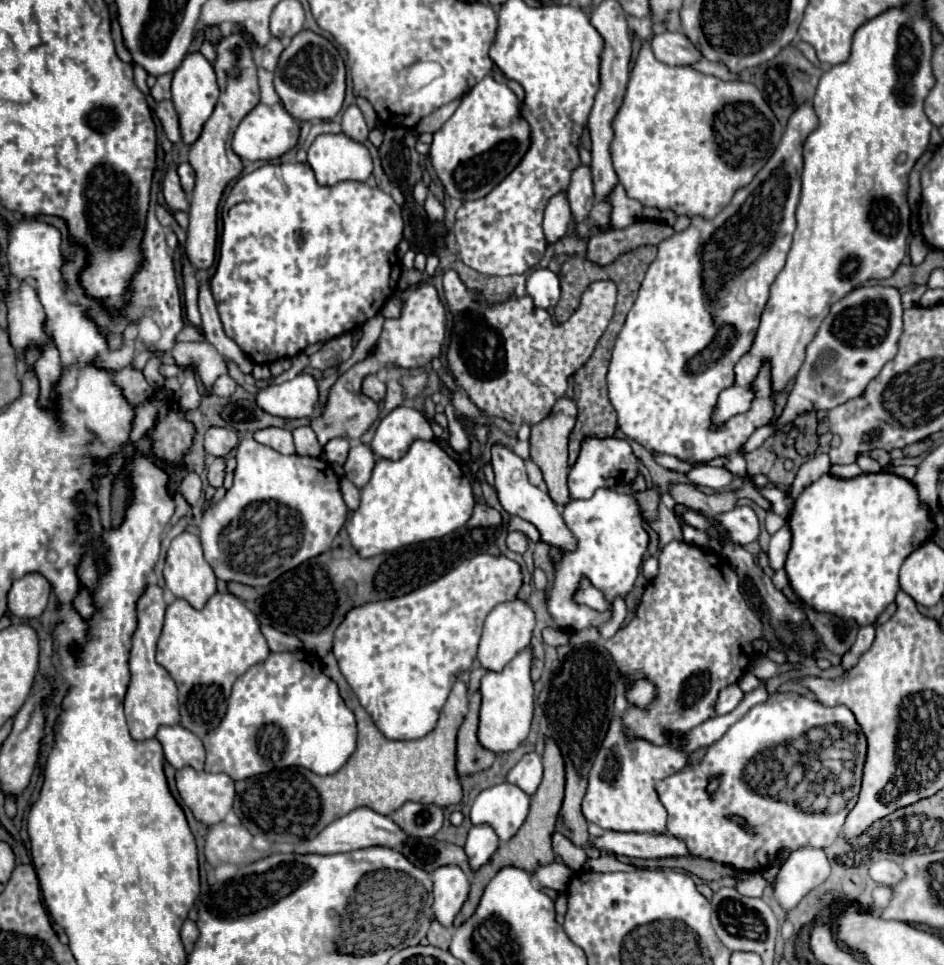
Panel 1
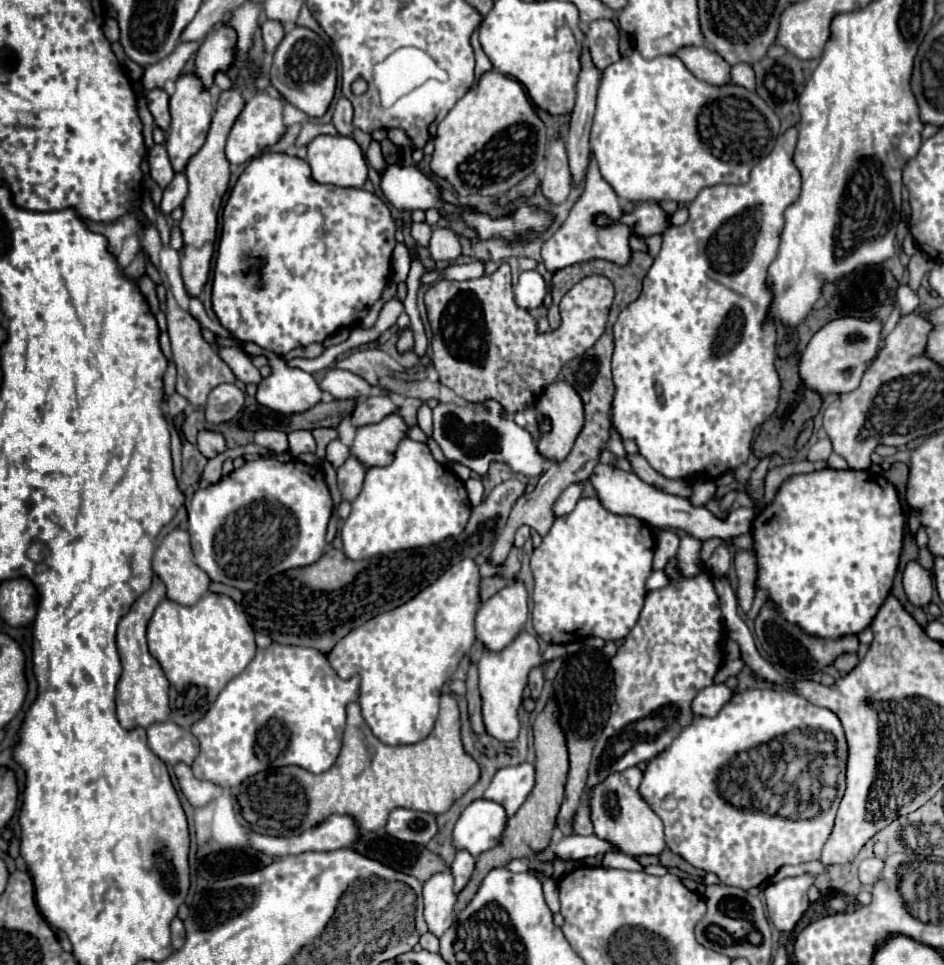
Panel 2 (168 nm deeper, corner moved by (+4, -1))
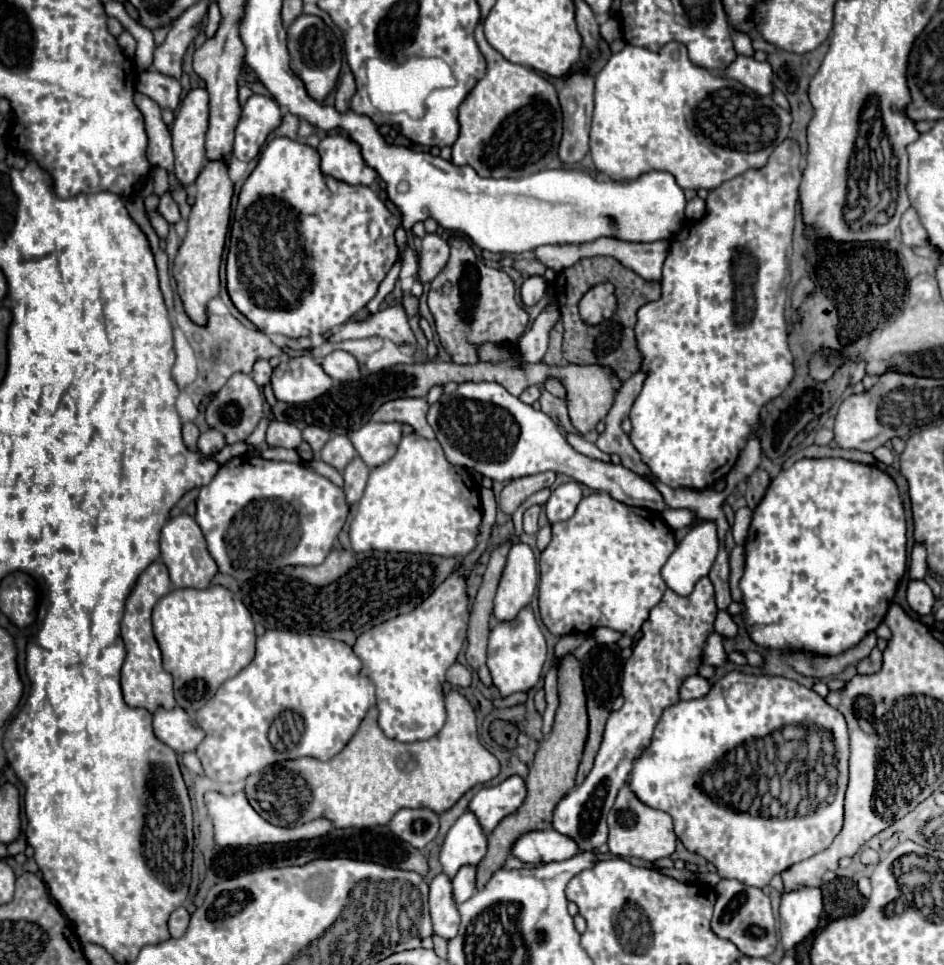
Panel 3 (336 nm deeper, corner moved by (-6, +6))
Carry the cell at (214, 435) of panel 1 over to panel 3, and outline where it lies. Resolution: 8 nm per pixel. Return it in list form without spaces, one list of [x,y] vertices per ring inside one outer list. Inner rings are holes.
[[[208,429],[208,431],[200,433],[200,439],[198,439],[198,451],[200,451],[200,453],[204,453],[204,455],[214,455],[214,453],[218,453],[224,445],[226,445],[226,441],[222,439],[222,433],[220,433],[220,431]]]

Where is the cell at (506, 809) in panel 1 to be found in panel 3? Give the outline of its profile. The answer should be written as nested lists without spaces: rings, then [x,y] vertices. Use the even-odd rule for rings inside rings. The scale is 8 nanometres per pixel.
[[[466,811],[448,831],[442,849],[440,849],[440,865],[442,871],[454,879],[460,867],[478,865],[478,861],[486,855],[486,835],[482,835],[482,827],[470,811]]]

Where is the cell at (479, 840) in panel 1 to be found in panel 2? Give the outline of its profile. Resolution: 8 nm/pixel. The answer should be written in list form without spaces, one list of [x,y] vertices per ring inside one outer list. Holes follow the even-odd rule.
[[[460,850],[460,852],[456,854],[454,862],[452,862],[454,890],[456,890],[456,892],[460,892],[460,890],[468,884],[468,880],[470,880],[470,876],[472,876],[474,868],[476,868],[476,858],[474,858],[468,850]]]

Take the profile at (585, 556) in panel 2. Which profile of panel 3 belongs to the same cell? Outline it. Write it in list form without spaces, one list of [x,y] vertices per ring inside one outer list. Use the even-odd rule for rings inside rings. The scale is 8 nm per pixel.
[[[592,493],[584,497],[576,513],[562,523],[552,525],[552,541],[540,555],[540,617],[550,633],[572,635],[588,633],[598,627],[618,629],[626,635],[636,635],[654,605],[660,603],[666,583],[660,577],[660,569],[674,551],[674,531],[664,523],[660,513],[650,509],[630,507],[608,493]]]

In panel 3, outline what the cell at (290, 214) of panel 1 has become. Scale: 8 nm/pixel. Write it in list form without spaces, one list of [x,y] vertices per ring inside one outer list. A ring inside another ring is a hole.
[[[274,137],[262,151],[256,169],[250,173],[250,177],[246,179],[242,191],[240,191],[240,199],[234,211],[234,223],[230,229],[230,249],[228,249],[228,259],[226,259],[226,269],[228,269],[228,293],[232,303],[266,335],[286,335],[286,337],[310,337],[310,335],[324,335],[336,327],[340,327],[342,323],[346,323],[358,309],[362,309],[378,291],[382,279],[386,277],[386,273],[390,271],[390,267],[394,265],[394,259],[398,255],[398,247],[394,241],[394,231],[398,227],[400,219],[396,215],[392,215],[388,211],[388,207],[380,201],[380,197],[364,185],[348,185],[344,181],[338,181],[330,175],[324,175],[318,167],[318,151],[312,149],[310,145],[304,145],[300,141],[288,139],[288,137]],[[264,197],[278,197],[284,199],[286,203],[290,203],[298,213],[300,213],[300,223],[298,223],[298,237],[292,235],[292,215],[268,215],[268,211],[250,211],[252,205],[258,199]]]

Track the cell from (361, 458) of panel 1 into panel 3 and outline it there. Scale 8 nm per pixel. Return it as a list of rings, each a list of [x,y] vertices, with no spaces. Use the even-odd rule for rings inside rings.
[[[354,457],[350,461],[350,465],[344,469],[344,495],[346,495],[346,503],[350,507],[354,507],[362,493],[364,493],[364,487],[366,487],[366,479],[368,479],[368,473],[370,469],[366,467],[366,463],[362,463],[360,457]]]

